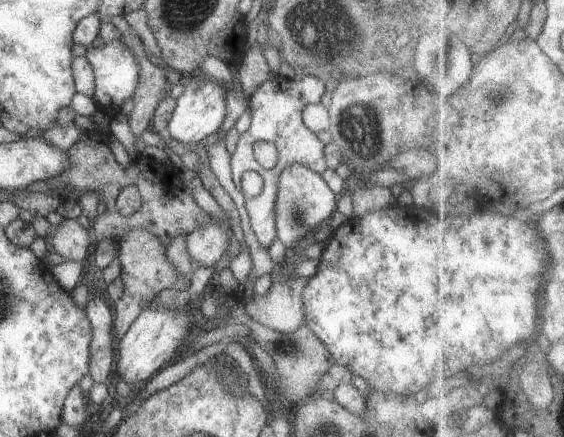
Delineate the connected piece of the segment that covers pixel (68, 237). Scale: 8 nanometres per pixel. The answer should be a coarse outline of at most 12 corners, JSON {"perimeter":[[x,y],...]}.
{"perimeter":[[63,218],[51,232],[54,253],[83,261],[93,243],[91,229]]}

